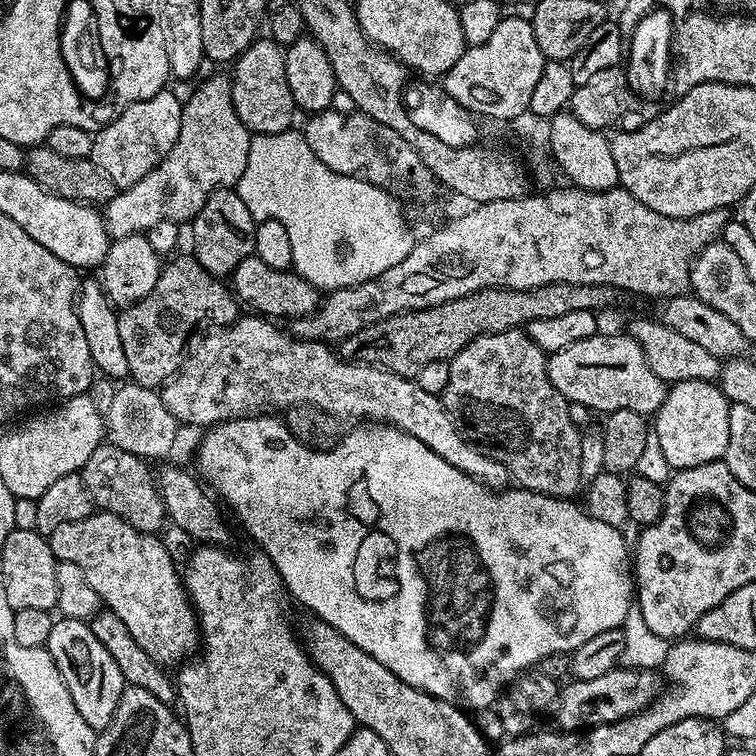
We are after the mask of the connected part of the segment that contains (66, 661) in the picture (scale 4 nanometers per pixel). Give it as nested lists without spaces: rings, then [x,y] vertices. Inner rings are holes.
[[[57,619],[50,630],[46,647],[66,682],[66,690],[70,690],[70,698],[74,698],[74,706],[78,706],[78,714],[82,714],[82,719],[86,721],[86,726],[98,734],[103,732],[106,726],[110,726],[118,698],[122,698],[126,685],[122,670],[118,670],[106,646],[94,638],[91,623]]]

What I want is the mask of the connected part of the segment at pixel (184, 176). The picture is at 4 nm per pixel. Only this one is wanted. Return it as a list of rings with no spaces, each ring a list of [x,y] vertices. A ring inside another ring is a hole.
[[[224,75],[202,81],[183,105],[178,142],[174,142],[170,154],[162,158],[146,178],[138,178],[134,186],[119,189],[116,196],[103,205],[104,225],[112,240],[146,234],[150,226],[158,222],[172,220],[179,225],[190,222],[214,190],[235,189],[242,178],[246,158],[250,158],[253,133],[234,110],[231,79]]]

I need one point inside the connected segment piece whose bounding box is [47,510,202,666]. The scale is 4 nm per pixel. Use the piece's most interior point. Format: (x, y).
(132, 571)

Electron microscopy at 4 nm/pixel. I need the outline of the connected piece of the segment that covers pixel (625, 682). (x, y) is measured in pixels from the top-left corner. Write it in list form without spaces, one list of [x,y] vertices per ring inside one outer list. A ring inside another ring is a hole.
[[[617,666],[612,669],[611,672],[607,672],[606,674],[602,674],[602,678],[590,678],[589,680],[578,680],[575,678],[569,679],[569,684],[566,683],[561,687],[560,690],[560,698],[554,709],[554,715],[556,715],[556,720],[561,729],[564,730],[580,730],[585,728],[599,728],[606,724],[613,724],[614,722],[618,722],[619,720],[624,720],[628,716],[633,716],[634,714],[638,714],[642,709],[647,708],[649,704],[652,703],[653,700],[656,699],[658,693],[662,688],[662,680],[659,675],[651,668],[629,668],[627,666]]]

